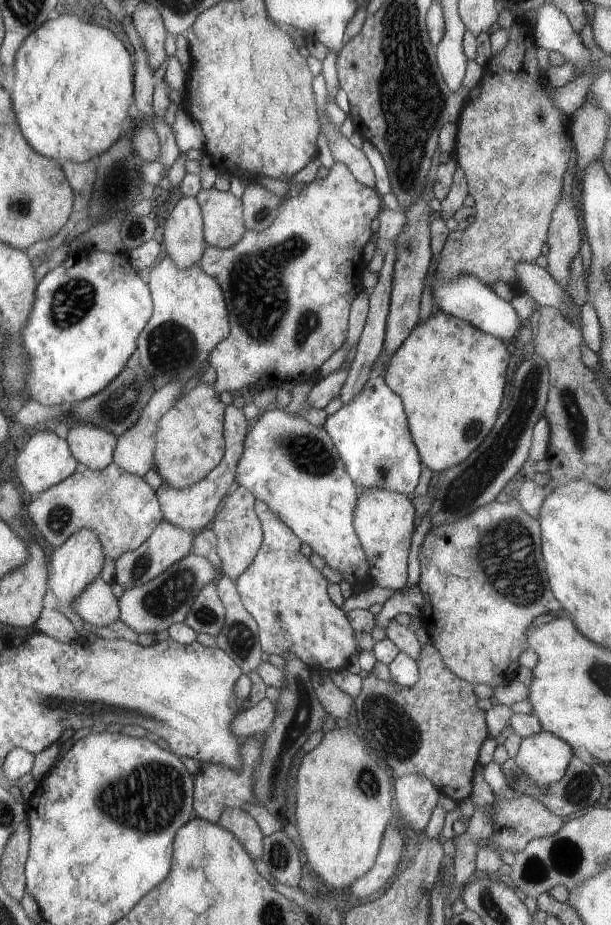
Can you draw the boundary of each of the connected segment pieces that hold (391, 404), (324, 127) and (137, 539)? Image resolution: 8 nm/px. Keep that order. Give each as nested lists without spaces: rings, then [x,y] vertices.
[[[379,374],[377,378],[367,378],[361,386],[363,388],[353,396],[353,400],[349,400],[347,404],[341,404],[337,411],[325,418],[322,428],[333,442],[345,472],[349,474],[359,492],[389,490],[389,492],[412,497],[420,474],[419,464],[421,462],[407,428],[401,400],[387,388],[382,374]]]
[[[315,106],[315,114],[317,114],[317,122],[319,123],[319,132],[321,132],[326,140],[327,147],[331,152],[333,162],[343,164],[353,174],[356,182],[362,186],[373,189],[375,178],[373,170],[367,162],[361,149],[355,148],[347,138],[339,132],[339,126],[335,126],[328,119],[325,107],[320,111]]]
[[[114,463],[102,470],[86,469],[71,474],[29,502],[27,513],[52,548],[63,544],[77,530],[91,530],[97,534],[103,556],[113,560],[138,548],[162,520],[155,492],[141,477],[120,470]]]

